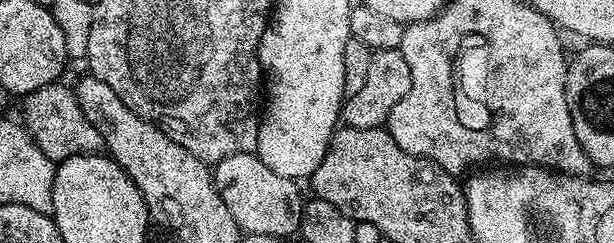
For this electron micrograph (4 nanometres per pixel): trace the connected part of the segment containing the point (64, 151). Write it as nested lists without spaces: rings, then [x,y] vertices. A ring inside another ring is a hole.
[[[54,83],[47,87],[39,87],[35,91],[24,94],[23,101],[25,106],[22,107],[21,113],[23,124],[26,131],[33,137],[33,141],[43,151],[43,155],[47,155],[55,163],[66,161],[68,157],[74,157],[80,153],[100,154],[105,149],[103,143],[103,135],[99,135],[99,131],[95,131],[95,127],[91,127],[91,119],[87,119],[87,115],[83,115],[83,107],[79,107],[79,99],[76,92],[72,88],[69,89],[62,83]]]

